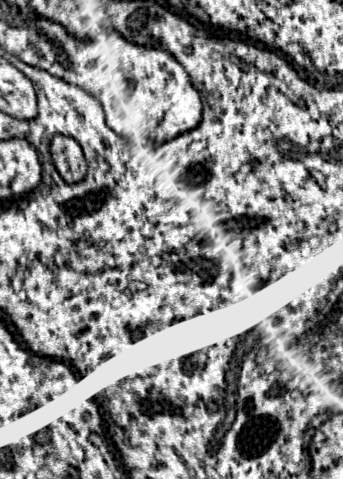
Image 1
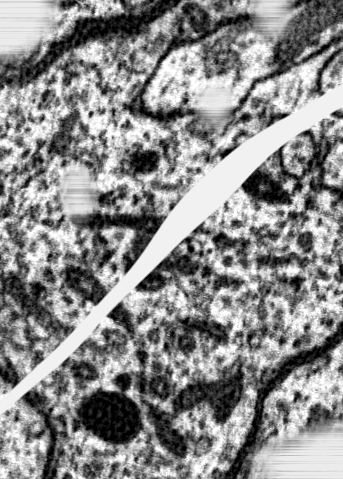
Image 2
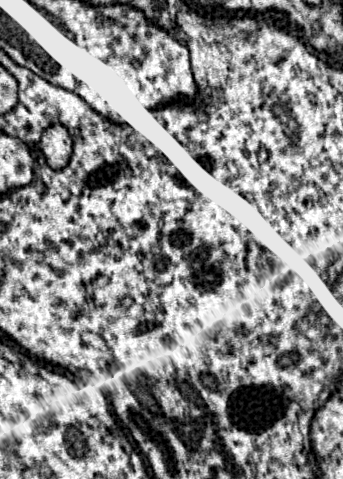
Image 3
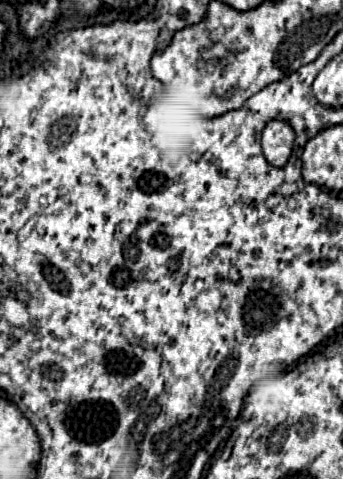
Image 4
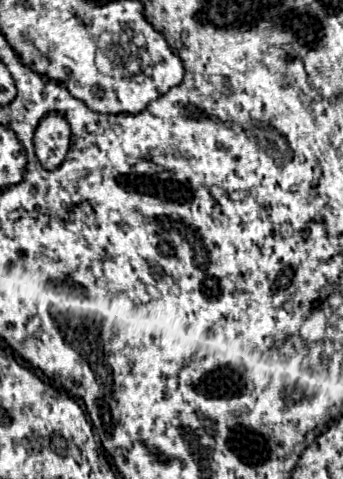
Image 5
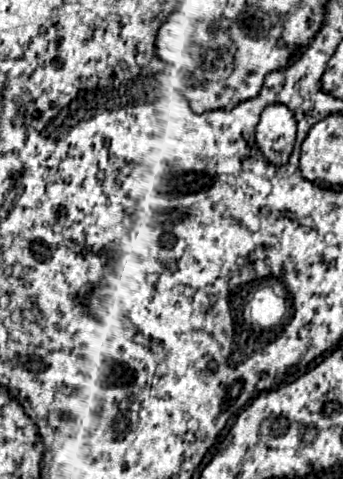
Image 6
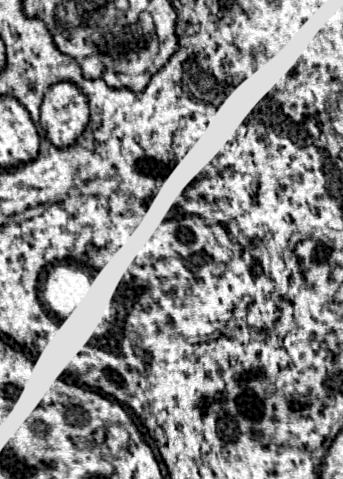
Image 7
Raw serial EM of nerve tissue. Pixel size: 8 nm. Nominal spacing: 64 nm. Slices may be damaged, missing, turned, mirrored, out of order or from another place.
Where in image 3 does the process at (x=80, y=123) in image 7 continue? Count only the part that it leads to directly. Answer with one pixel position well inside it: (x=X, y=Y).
(x=56, y=143)

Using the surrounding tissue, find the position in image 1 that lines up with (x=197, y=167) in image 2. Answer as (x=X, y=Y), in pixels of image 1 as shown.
(x=147, y=198)

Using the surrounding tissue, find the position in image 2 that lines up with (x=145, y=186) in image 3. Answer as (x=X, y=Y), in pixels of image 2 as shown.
(x=192, y=170)

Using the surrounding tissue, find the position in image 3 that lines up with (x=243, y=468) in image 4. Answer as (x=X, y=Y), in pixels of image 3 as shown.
(x=109, y=459)

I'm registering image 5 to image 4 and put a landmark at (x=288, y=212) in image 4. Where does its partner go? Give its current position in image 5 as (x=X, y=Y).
(x=38, y=215)

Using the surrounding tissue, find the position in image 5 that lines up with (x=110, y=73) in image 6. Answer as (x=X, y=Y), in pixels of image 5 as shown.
(x=228, y=97)

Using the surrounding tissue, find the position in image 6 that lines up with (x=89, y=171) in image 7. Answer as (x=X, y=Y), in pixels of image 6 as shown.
(x=251, y=185)

